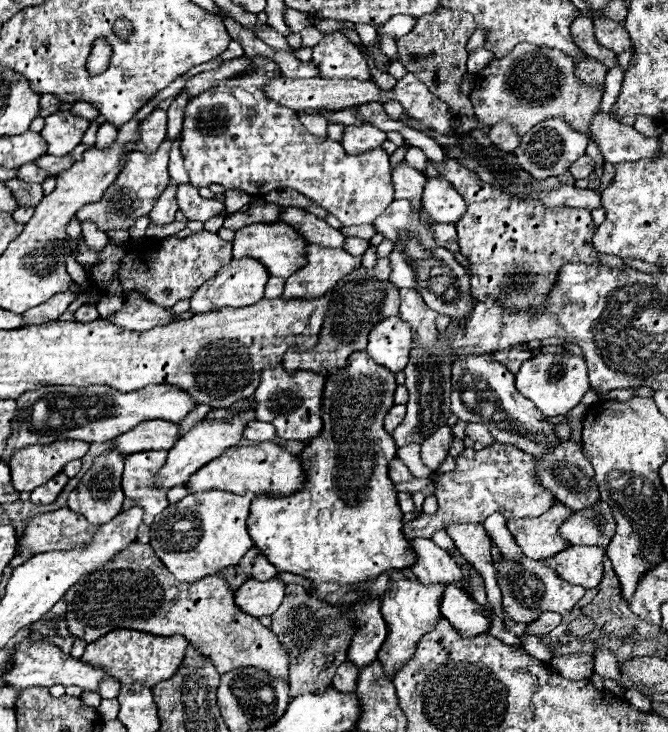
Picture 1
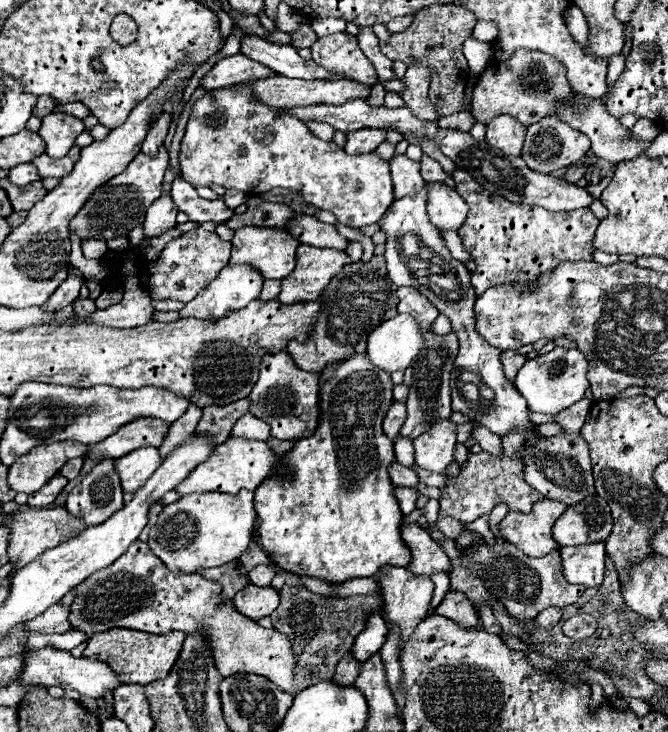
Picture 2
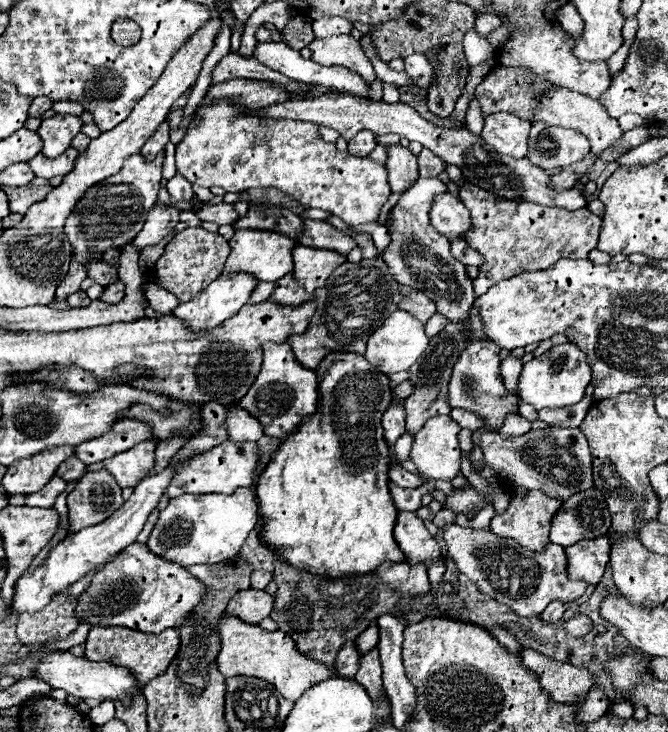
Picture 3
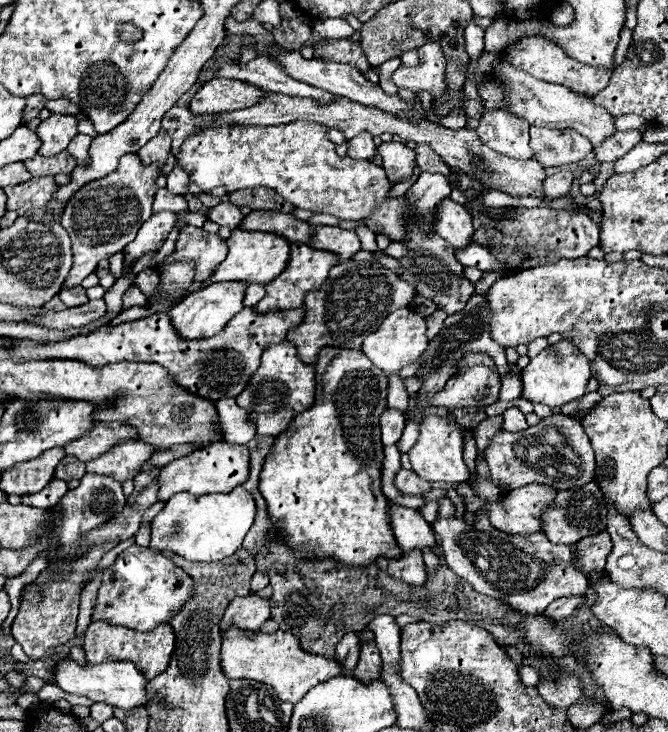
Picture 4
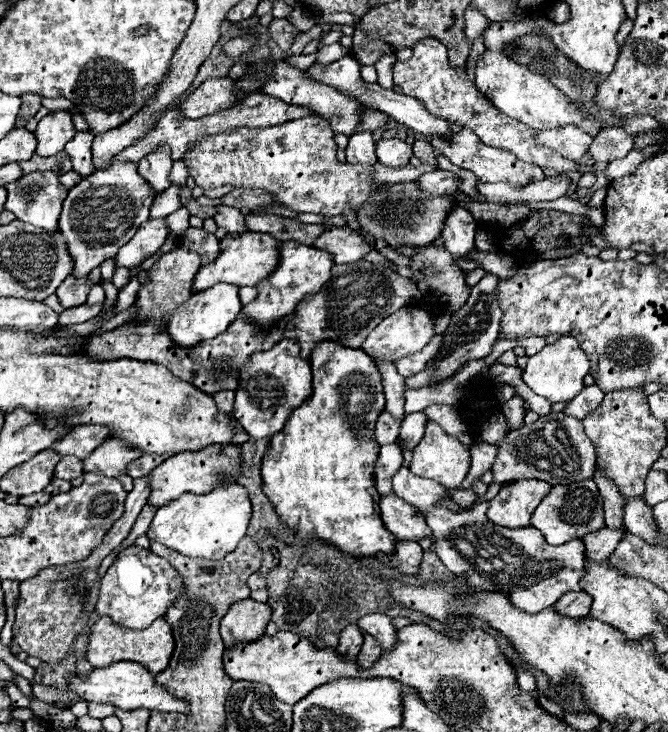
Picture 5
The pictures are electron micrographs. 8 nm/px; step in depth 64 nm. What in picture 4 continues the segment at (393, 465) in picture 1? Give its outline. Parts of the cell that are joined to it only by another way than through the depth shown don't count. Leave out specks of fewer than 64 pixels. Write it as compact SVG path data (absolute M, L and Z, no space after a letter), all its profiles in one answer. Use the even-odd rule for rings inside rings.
M398 470L394 476L394 484L400 492L404 494L414 494L414 496L426 496L426 492L432 490L430 482L418 478L412 470Z

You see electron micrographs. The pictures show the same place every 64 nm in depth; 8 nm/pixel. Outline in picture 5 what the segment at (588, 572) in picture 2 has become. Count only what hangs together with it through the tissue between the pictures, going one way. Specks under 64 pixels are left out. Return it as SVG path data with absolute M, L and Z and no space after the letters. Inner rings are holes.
M602 528L598 532L592 532L590 536L584 536L584 554L586 560L594 562L594 564L602 564L604 560L608 560L608 556L614 552L618 540L620 540L622 532L614 530L614 528Z

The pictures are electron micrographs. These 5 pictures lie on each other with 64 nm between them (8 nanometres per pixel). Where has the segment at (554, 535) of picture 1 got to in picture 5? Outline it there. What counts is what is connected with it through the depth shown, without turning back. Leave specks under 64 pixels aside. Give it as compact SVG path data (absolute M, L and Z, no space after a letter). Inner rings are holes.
M518 480L506 484L496 498L488 500L488 518L504 528L530 526L530 514L552 490L542 480Z

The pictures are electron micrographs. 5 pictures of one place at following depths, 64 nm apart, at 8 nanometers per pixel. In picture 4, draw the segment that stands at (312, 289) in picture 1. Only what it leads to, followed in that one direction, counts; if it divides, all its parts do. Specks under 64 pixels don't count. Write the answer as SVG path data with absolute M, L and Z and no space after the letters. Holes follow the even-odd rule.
M291 243L290 245L290 262L286 266L286 270L272 280L270 284L266 284L266 296L254 306L258 312L268 312L268 310L286 310L286 308L302 308L304 298L308 292L318 290L322 286L322 282L328 278L330 268L334 268L338 264L338 256L334 256L334 252L326 252L326 250L314 250L306 244Z

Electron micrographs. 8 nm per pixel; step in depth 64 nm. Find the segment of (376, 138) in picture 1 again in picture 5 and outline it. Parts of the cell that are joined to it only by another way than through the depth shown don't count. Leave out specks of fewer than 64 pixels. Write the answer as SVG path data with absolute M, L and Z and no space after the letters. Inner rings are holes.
M360 132L350 136L348 148L346 148L346 162L356 164L356 162L364 162L364 164L376 164L376 146L372 140L370 132Z

